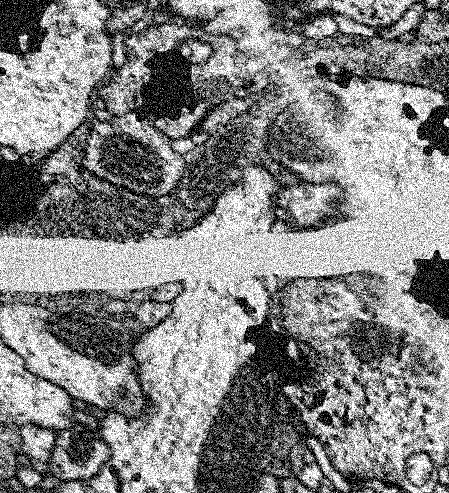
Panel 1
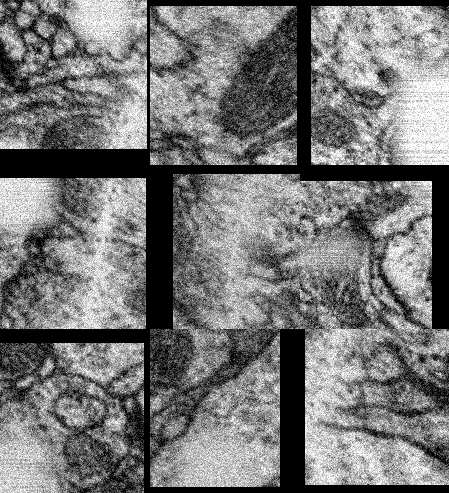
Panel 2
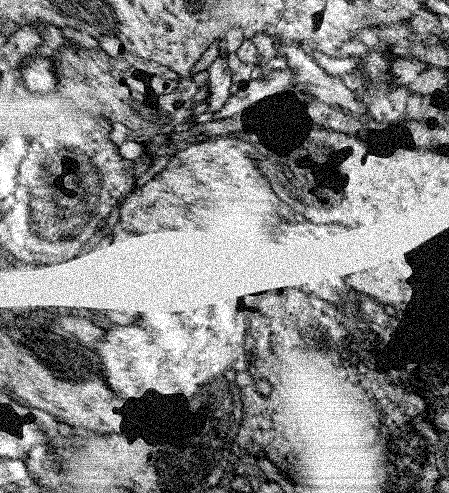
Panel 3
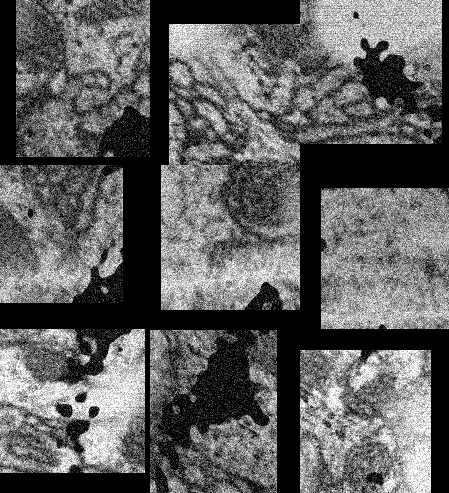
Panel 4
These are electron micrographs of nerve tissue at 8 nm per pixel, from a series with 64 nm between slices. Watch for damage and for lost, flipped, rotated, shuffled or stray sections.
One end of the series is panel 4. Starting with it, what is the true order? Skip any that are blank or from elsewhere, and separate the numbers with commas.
4, 3, 2, 1

